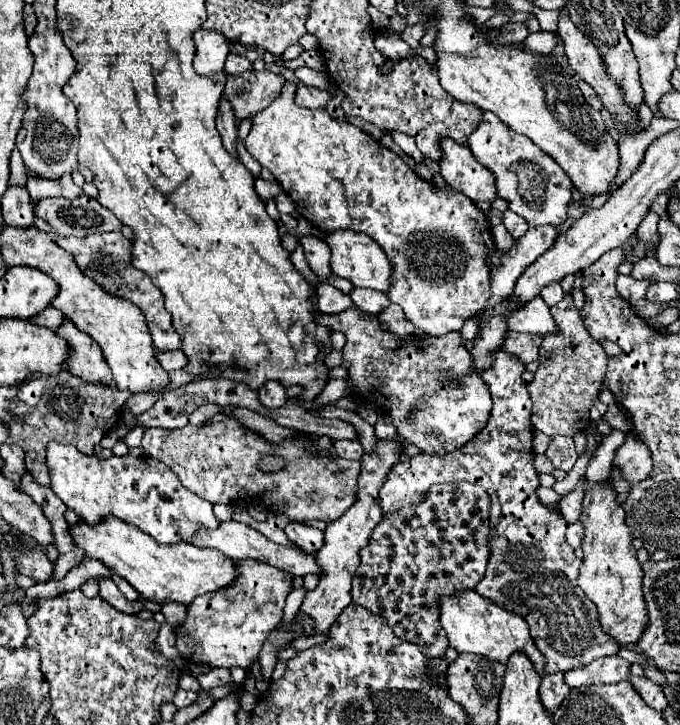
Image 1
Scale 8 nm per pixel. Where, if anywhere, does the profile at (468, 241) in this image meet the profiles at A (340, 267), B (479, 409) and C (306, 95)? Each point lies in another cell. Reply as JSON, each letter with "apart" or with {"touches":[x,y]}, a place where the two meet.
{"A":{"touches":[377,244]},"B":{"touches":[437,336]},"C":{"touches":[304,106]}}

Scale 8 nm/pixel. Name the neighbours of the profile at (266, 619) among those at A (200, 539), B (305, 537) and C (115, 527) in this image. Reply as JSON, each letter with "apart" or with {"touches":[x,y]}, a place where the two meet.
{"A":{"touches":[267,564]},"B":"apart","C":{"touches":[216,590]}}

